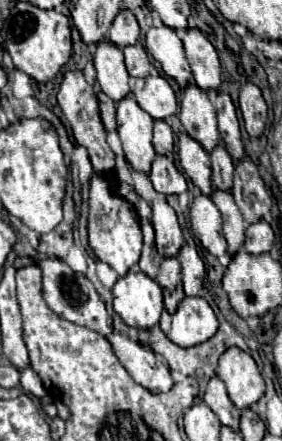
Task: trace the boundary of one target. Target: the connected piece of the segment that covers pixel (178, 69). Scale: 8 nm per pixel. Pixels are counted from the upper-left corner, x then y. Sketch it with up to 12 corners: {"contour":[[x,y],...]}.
{"contour":[[152,26],[146,50],[180,86],[192,80],[174,28]]}

